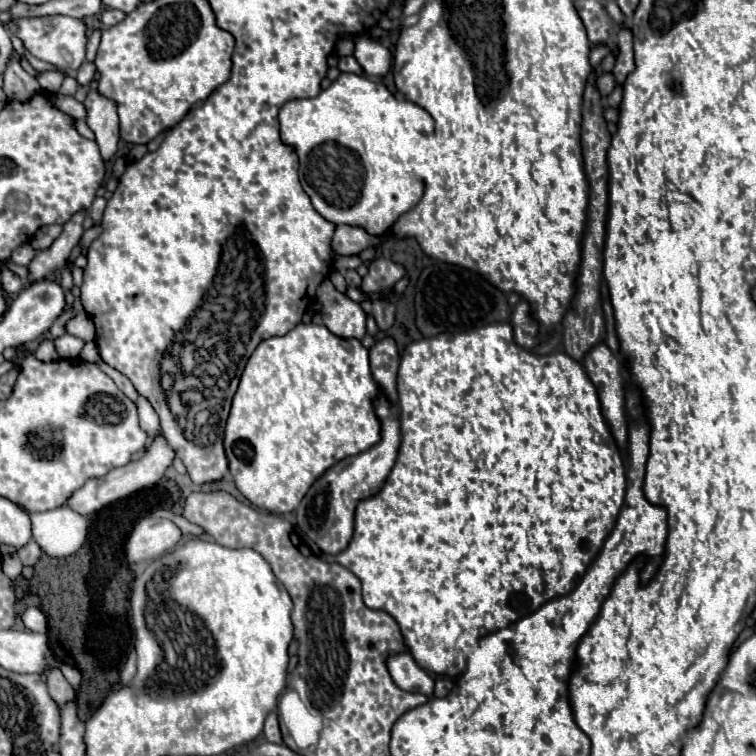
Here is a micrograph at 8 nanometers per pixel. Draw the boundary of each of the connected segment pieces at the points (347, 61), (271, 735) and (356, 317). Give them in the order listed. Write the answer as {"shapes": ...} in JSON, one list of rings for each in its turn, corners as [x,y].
{"shapes":[[[[354,56],[341,57],[339,58],[338,69],[340,72],[352,72],[352,74],[364,74],[360,64],[356,62]]],[[[270,712],[270,714],[268,714],[266,724],[264,724],[264,734],[266,734],[266,740],[268,740],[268,742],[274,742],[274,744],[280,744],[280,742],[282,742],[276,712]]],[[[324,280],[316,292],[318,302],[322,304],[322,322],[338,338],[356,338],[362,340],[366,334],[366,314],[362,308],[340,294],[330,280]]]]}

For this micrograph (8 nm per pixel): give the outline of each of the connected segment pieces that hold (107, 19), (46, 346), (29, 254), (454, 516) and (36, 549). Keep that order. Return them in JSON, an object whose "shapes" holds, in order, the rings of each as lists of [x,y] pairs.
{"shapes":[[[[104,10],[102,12],[102,24],[108,28],[108,26],[114,26],[114,24],[118,24],[118,22],[122,22],[126,18],[126,14],[124,12],[120,12],[120,10]]],[[[44,340],[38,348],[36,348],[36,358],[42,360],[42,362],[52,362],[58,358],[58,352],[54,348],[54,342],[52,340]]],[[[26,242],[24,246],[20,246],[20,250],[14,250],[14,252],[12,252],[10,260],[12,260],[14,264],[28,266],[28,264],[32,262],[32,258],[34,258],[34,256],[36,256],[36,250],[32,250],[32,244],[30,244],[30,242]]],[[[496,322],[460,334],[422,338],[406,346],[398,368],[398,404],[402,444],[392,472],[376,496],[362,500],[356,506],[354,536],[348,548],[330,559],[329,555],[322,553],[321,558],[325,561],[326,557],[327,562],[340,562],[358,576],[362,582],[364,604],[372,610],[388,612],[398,622],[404,642],[420,668],[442,676],[460,676],[466,670],[472,648],[484,634],[496,632],[528,614],[534,614],[544,602],[564,596],[578,586],[586,568],[596,560],[608,534],[612,534],[616,526],[626,496],[626,466],[602,414],[596,386],[590,382],[586,370],[574,358],[568,358],[568,354],[552,352],[538,356],[516,346],[508,322]]],[[[30,542],[18,550],[18,556],[20,556],[24,566],[34,566],[40,560],[40,554],[42,554],[42,550],[36,542]]]]}

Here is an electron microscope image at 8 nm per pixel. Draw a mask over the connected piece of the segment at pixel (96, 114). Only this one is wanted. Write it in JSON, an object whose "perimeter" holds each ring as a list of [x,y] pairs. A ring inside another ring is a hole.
{"perimeter":[[[90,92],[84,100],[86,124],[96,136],[96,144],[104,162],[108,162],[118,150],[118,114],[116,104],[98,92]]]}

